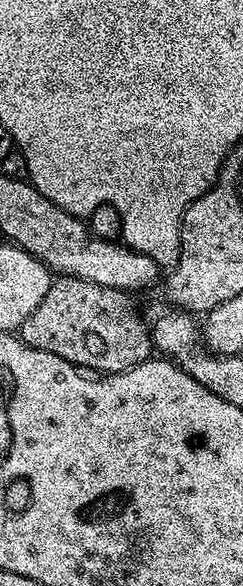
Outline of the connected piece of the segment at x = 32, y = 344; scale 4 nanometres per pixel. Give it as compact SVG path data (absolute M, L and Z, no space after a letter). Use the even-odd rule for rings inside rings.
M57 276L50 291L46 291L46 299L42 299L42 303L38 303L38 307L34 307L32 314L20 324L18 336L30 348L53 352L83 369L93 369L100 375L121 373L149 360L154 353L149 322L143 321L136 314L136 309L128 297L131 296L122 289L102 287L98 283L78 277Z

